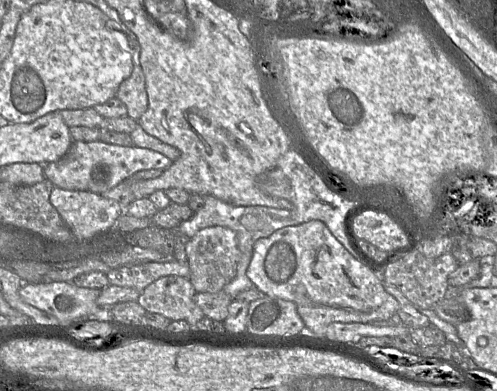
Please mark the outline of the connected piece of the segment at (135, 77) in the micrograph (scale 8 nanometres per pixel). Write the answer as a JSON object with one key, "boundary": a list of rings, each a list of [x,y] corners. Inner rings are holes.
{"boundary":[[[136,42],[136,49],[133,46],[132,73],[120,84],[116,93],[116,97],[126,105],[128,116],[137,121],[148,109],[148,96],[145,76],[140,65],[140,52],[140,43]]]}

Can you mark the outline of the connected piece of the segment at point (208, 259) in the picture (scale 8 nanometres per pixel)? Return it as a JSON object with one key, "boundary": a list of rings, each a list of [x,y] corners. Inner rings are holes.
{"boundary":[[[223,226],[201,229],[187,243],[186,255],[190,268],[189,279],[196,292],[219,292],[236,276],[240,260],[236,233],[232,229]]]}

